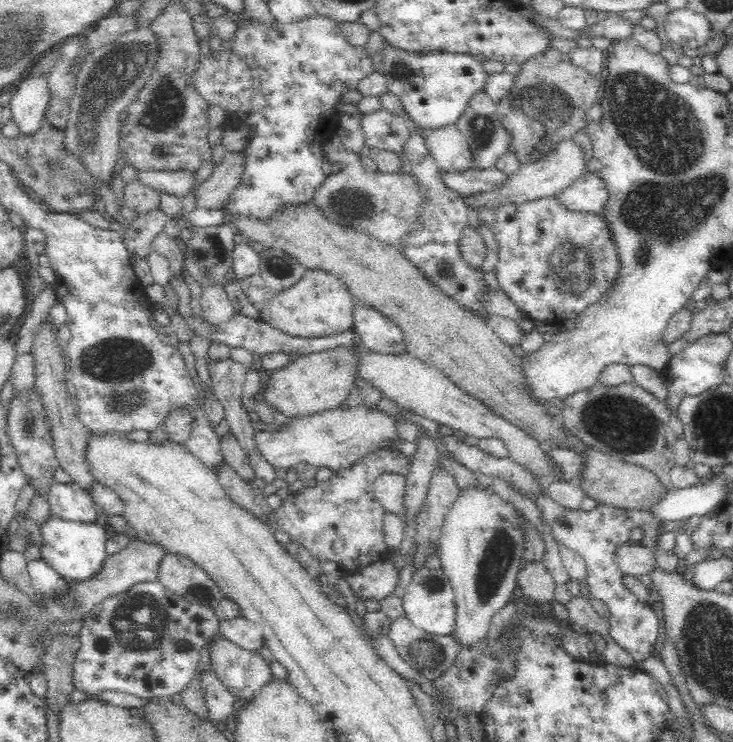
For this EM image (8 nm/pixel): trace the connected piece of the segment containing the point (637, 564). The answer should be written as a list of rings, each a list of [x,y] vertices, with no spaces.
[[[640,545],[624,546],[618,550],[618,561],[620,567],[624,569],[624,573],[632,574],[632,576],[648,576],[658,572],[660,563],[653,552]]]

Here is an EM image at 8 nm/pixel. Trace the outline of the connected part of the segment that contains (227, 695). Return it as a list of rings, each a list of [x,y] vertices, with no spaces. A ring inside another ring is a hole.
[[[201,671],[202,675],[202,689],[204,689],[205,703],[207,710],[207,717],[215,724],[226,724],[232,716],[237,713],[234,711],[236,708],[237,696],[234,696],[224,684],[220,682],[220,679],[212,672]]]

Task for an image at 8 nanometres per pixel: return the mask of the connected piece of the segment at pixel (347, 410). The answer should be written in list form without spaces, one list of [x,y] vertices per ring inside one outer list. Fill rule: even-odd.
[[[356,402],[352,406],[342,403],[334,408],[296,414],[286,424],[280,424],[274,430],[259,432],[256,443],[274,468],[289,468],[295,462],[306,461],[317,467],[326,467],[335,473],[348,470],[372,452],[389,452],[407,458],[400,450],[400,442],[404,440],[400,430],[404,424],[416,424],[414,416],[419,415],[416,412],[414,408],[400,405],[382,408],[378,403]]]

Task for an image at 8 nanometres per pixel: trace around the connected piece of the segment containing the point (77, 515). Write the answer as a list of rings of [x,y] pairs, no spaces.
[[[56,483],[52,487],[51,496],[47,502],[53,518],[84,524],[98,524],[100,522],[101,513],[78,483]]]

